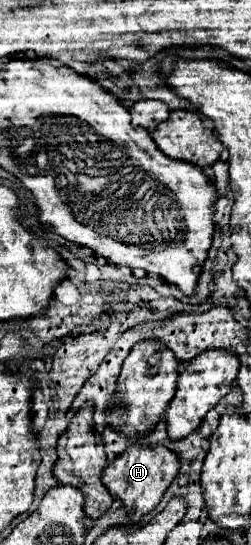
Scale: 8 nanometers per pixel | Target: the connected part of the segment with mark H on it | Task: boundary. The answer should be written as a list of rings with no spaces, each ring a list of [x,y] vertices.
[[[134,444],[122,456],[118,456],[112,464],[106,466],[106,470],[102,474],[102,484],[110,490],[110,494],[116,494],[116,498],[122,500],[130,522],[138,524],[144,514],[148,514],[150,510],[154,510],[158,506],[164,492],[176,478],[178,468],[180,468],[180,462],[174,452],[170,452],[162,446],[138,448]]]

